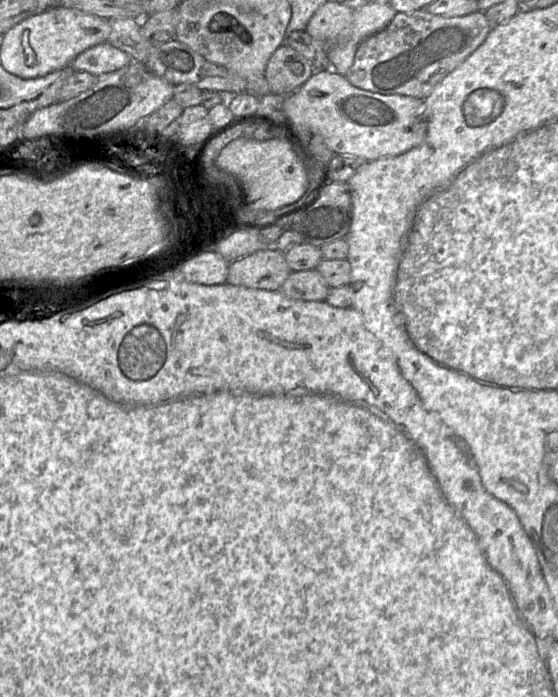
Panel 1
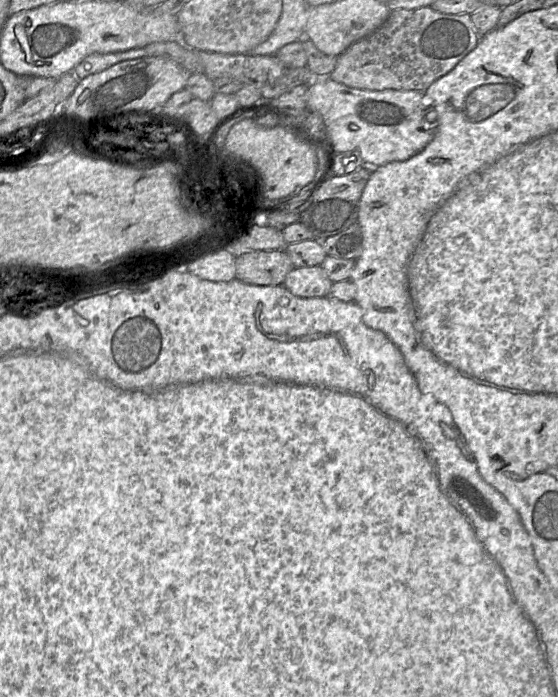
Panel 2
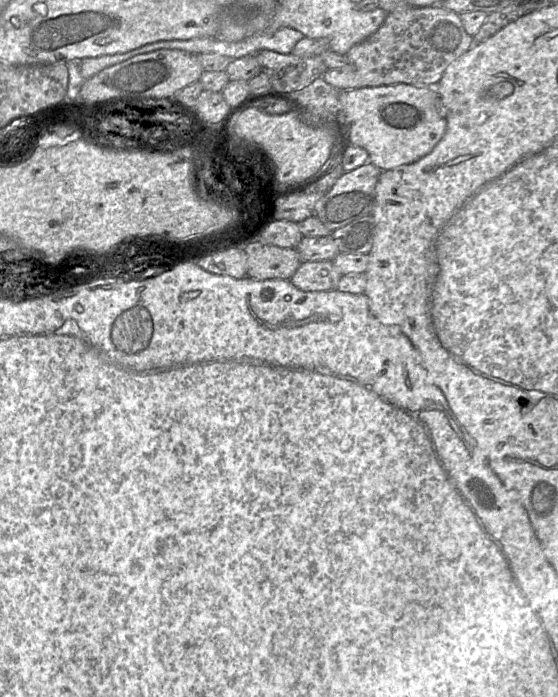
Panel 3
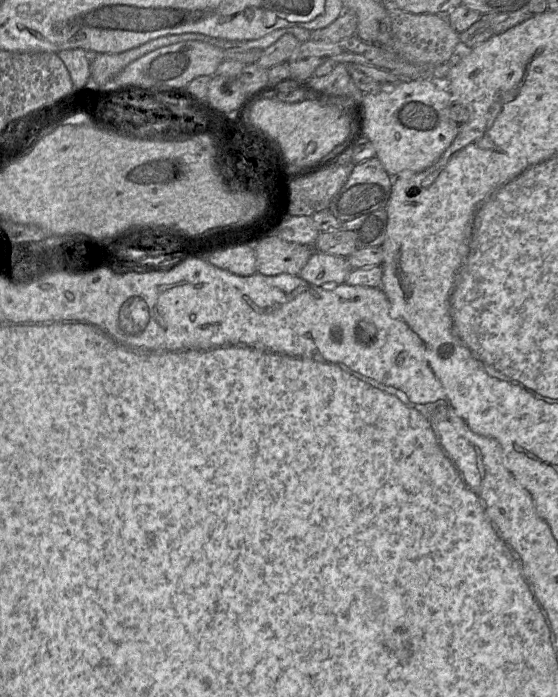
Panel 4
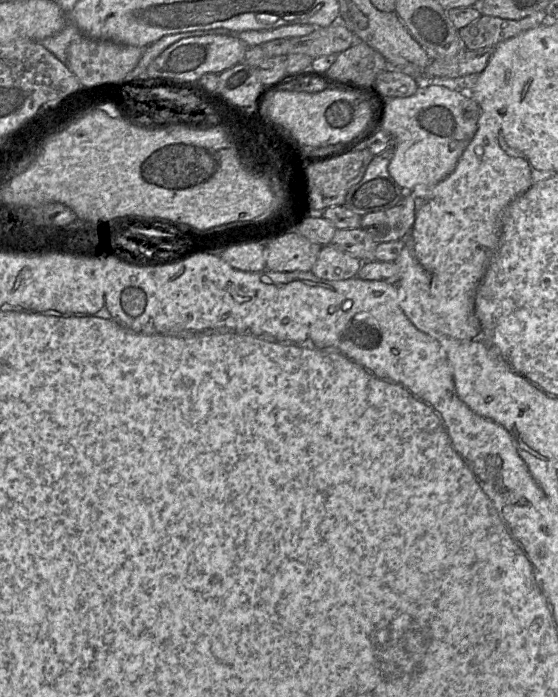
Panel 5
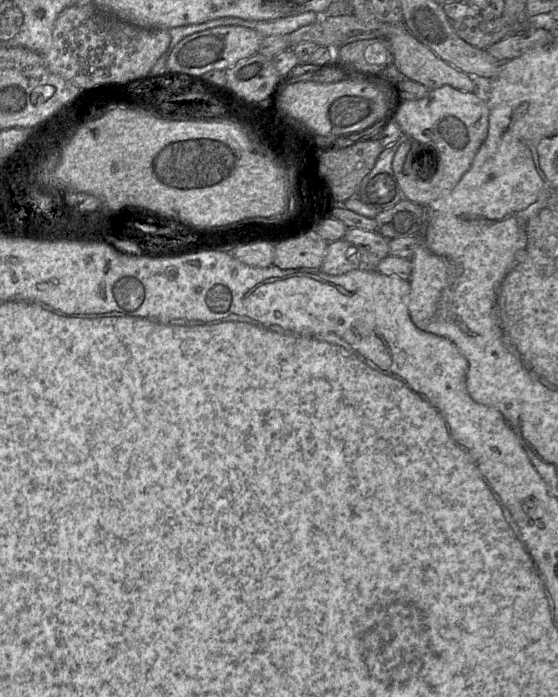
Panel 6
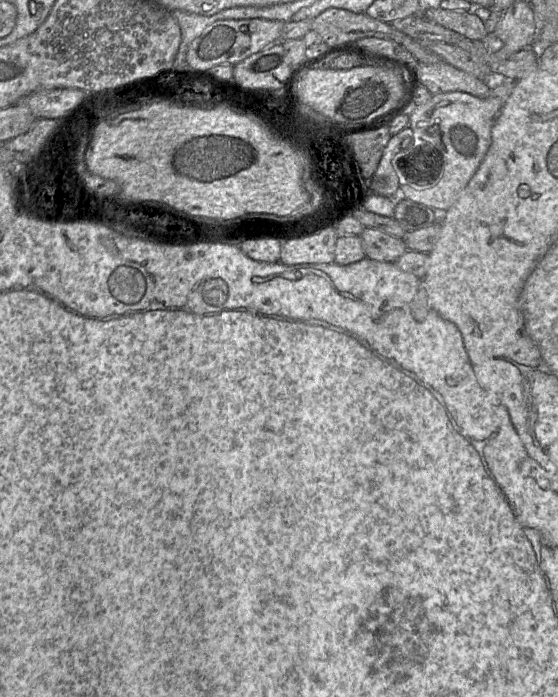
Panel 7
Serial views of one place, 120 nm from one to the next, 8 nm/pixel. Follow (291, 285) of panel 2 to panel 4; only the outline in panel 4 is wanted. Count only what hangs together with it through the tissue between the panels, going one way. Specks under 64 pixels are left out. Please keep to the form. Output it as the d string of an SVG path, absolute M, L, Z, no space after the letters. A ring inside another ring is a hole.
M314 251L298 276L315 286L343 284L352 269L347 257Z

